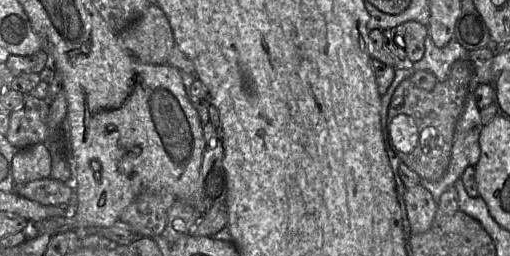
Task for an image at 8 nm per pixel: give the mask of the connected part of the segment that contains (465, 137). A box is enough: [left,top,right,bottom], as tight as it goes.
[421,78,484,203]

